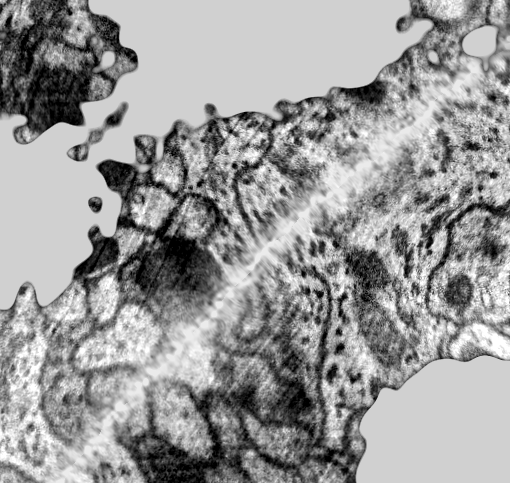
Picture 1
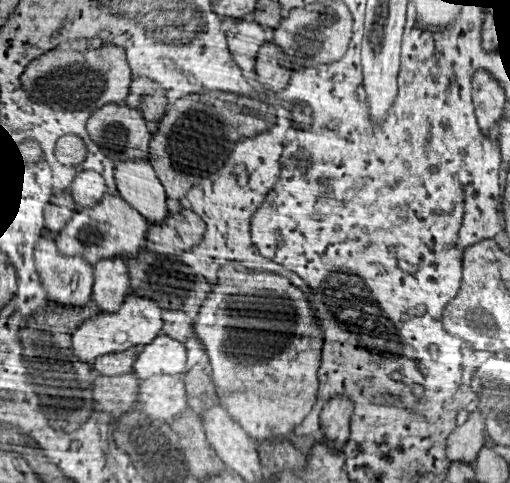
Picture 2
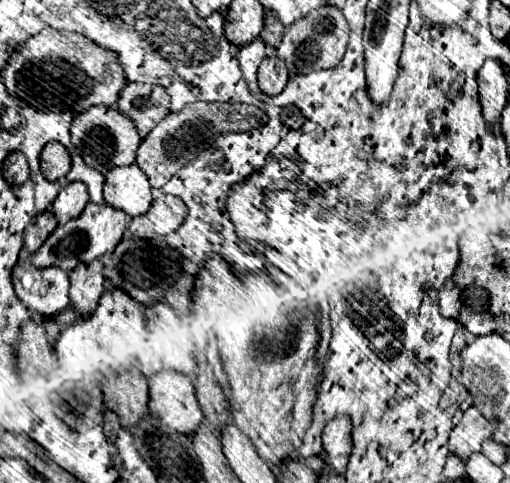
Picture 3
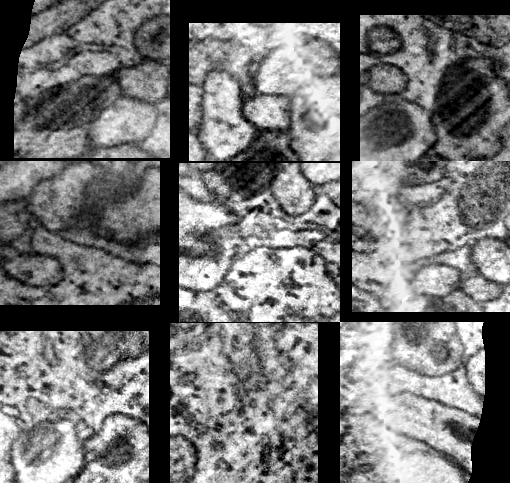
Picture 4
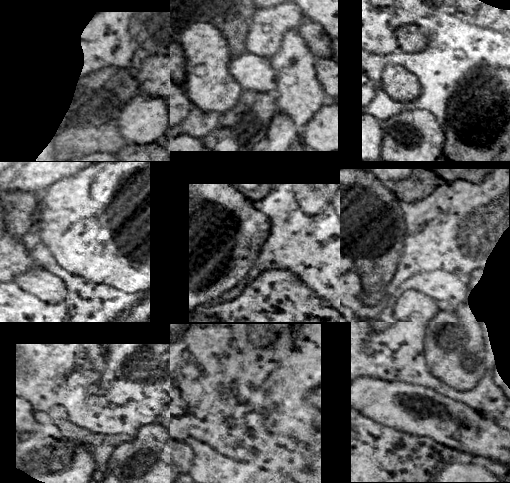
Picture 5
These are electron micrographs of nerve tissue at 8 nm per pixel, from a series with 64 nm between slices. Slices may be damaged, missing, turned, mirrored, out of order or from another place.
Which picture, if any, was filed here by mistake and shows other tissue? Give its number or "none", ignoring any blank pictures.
none

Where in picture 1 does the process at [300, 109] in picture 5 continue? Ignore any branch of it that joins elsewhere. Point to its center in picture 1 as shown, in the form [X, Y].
[112, 245]

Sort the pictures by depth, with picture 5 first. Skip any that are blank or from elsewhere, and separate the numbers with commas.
5, 2, 3, 4, 1

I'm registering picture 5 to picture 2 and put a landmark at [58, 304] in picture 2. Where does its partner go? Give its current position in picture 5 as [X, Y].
[244, 17]

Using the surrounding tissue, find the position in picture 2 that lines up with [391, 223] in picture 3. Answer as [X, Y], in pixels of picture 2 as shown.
[394, 219]

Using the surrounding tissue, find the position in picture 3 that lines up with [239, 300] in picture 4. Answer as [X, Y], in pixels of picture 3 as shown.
[308, 262]

